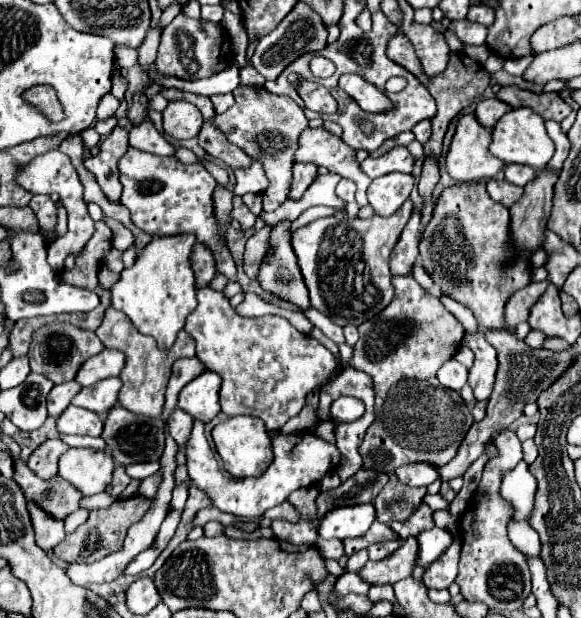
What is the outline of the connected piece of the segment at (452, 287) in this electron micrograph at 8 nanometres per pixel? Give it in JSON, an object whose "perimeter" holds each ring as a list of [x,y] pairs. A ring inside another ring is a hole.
{"perimeter":[[[472,182],[472,184],[456,184],[452,188],[446,188],[442,196],[438,198],[434,206],[434,214],[428,222],[428,226],[422,232],[420,242],[420,266],[430,274],[434,280],[434,286],[440,294],[464,304],[474,312],[474,318],[478,320],[480,330],[508,330],[514,332],[514,328],[506,328],[504,320],[504,306],[506,300],[520,288],[531,282],[531,266],[522,260],[522,252],[514,252],[514,244],[510,244],[510,212],[506,206],[494,202],[484,182]]]}

